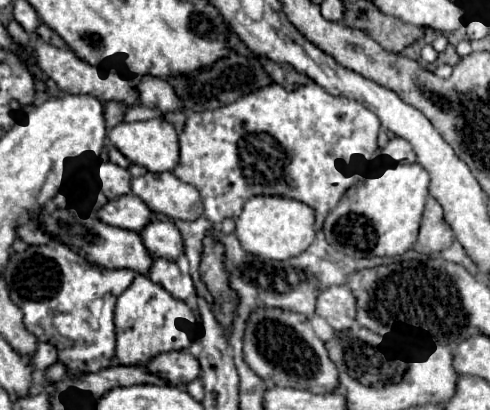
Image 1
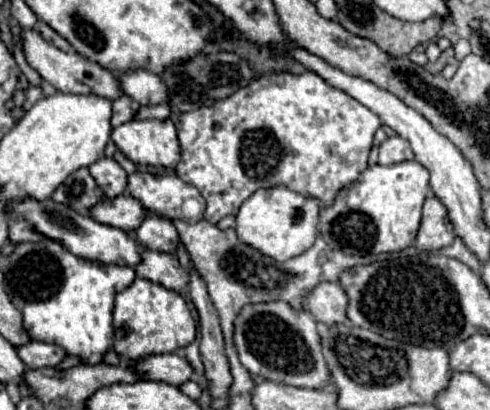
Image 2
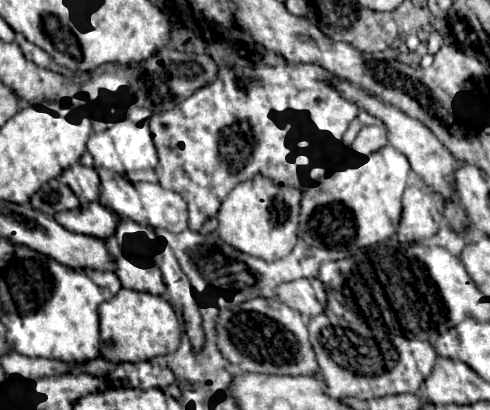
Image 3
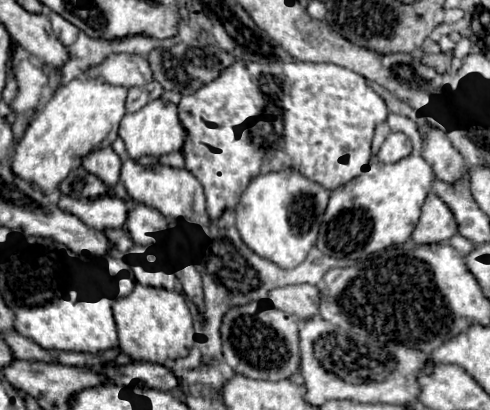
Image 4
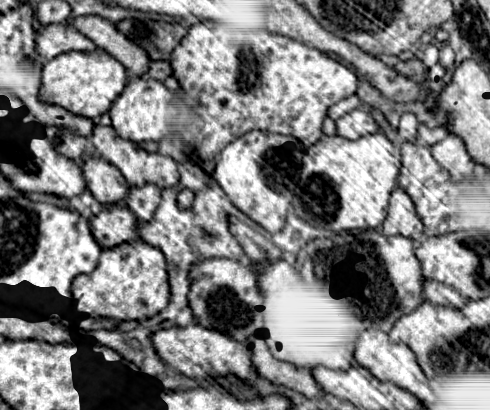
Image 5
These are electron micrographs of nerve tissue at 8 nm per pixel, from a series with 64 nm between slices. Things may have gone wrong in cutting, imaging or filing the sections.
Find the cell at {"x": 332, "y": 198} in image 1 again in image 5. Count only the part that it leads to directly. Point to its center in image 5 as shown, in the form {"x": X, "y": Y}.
{"x": 231, "y": 81}

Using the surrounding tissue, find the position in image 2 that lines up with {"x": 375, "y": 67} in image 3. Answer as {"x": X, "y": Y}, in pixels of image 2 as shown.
{"x": 399, "y": 73}

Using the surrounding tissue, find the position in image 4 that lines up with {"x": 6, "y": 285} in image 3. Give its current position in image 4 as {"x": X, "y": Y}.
{"x": 20, "y": 274}

